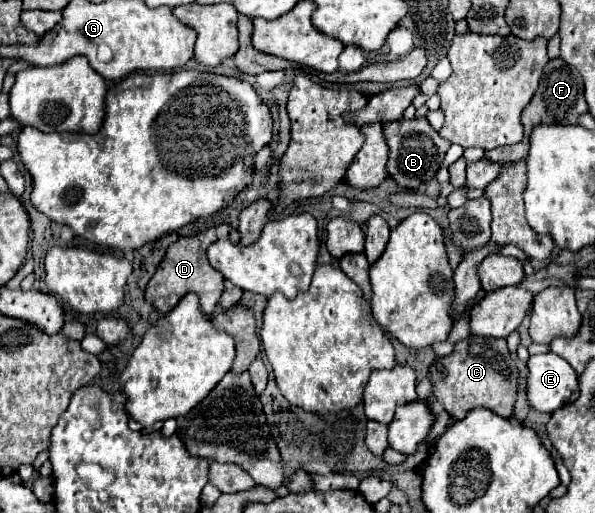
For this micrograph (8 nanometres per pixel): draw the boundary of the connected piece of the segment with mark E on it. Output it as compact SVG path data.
M530 356L528 370L528 400L534 410L554 412L578 398L578 374L562 356Z

